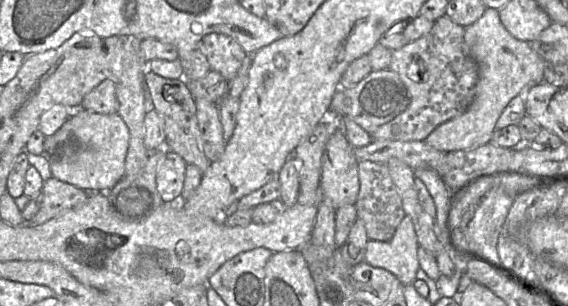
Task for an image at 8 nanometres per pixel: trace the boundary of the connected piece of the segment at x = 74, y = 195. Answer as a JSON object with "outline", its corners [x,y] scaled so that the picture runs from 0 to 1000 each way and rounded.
{"outline":[[[95,578],[74,611],[74,663],[65,699],[44,732],[67,739],[151,660],[157,627]]]}

